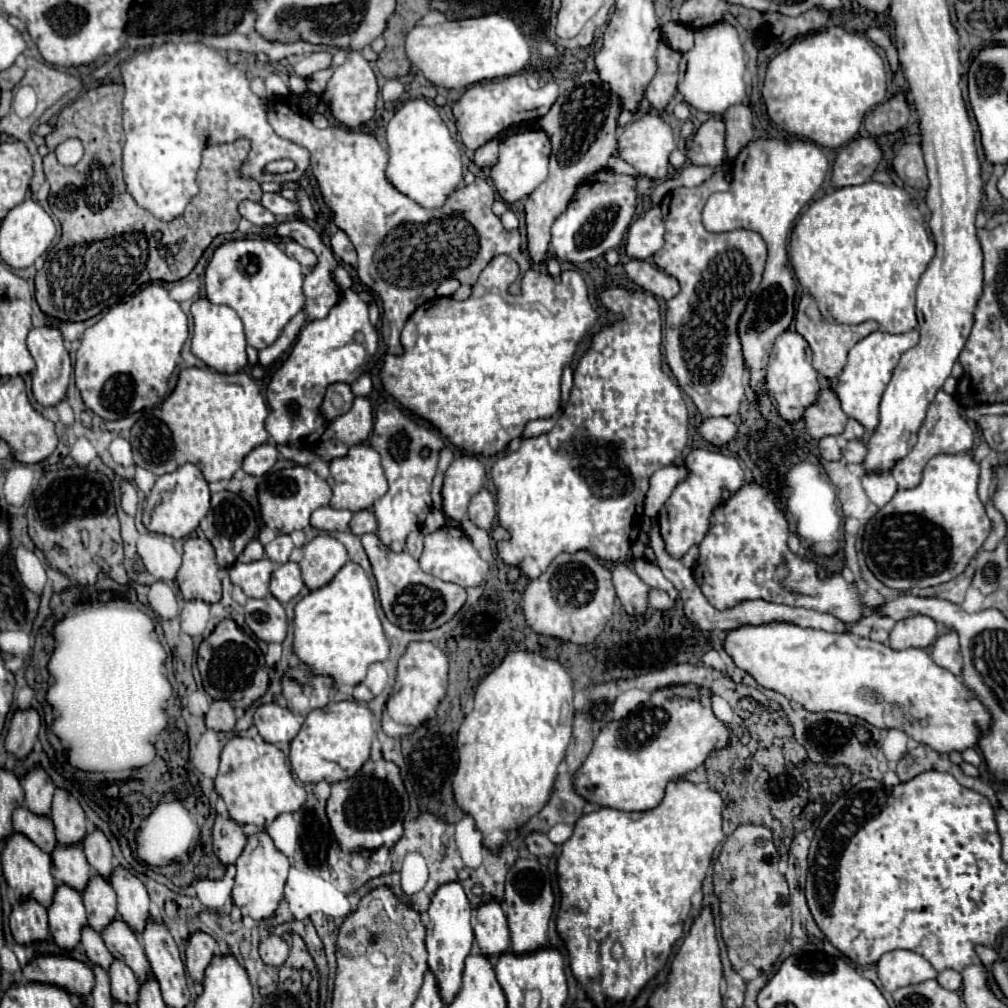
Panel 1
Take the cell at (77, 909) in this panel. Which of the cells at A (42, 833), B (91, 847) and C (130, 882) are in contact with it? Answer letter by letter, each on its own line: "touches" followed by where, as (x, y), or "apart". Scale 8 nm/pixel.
A: apart
B: apart
C: apart

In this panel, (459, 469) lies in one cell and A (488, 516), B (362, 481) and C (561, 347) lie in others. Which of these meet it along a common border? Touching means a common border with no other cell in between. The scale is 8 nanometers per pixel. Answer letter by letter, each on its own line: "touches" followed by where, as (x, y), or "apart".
A: touches (471, 500)
B: apart
C: touches (473, 454)

